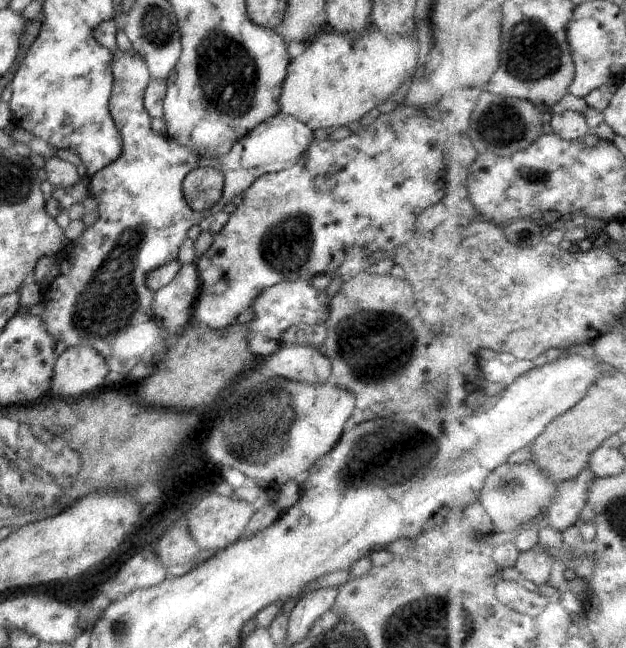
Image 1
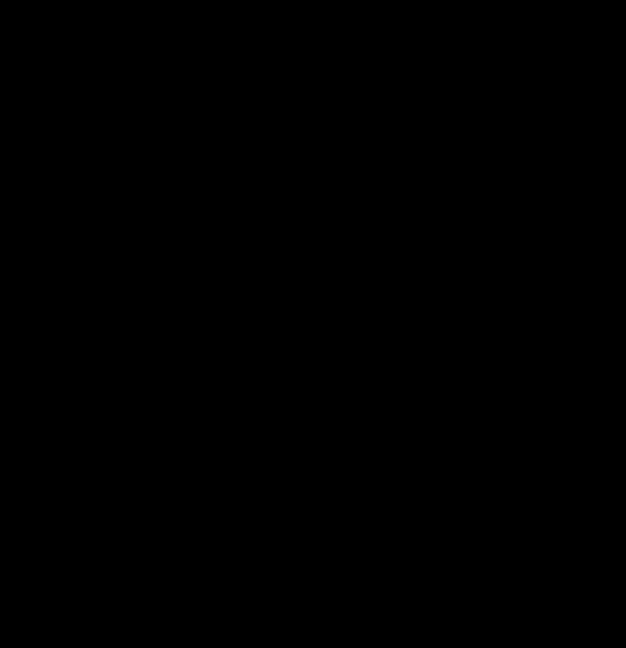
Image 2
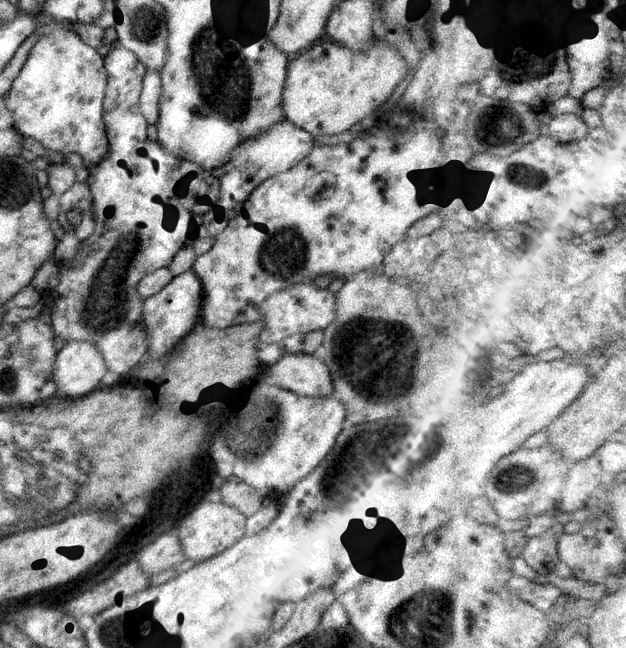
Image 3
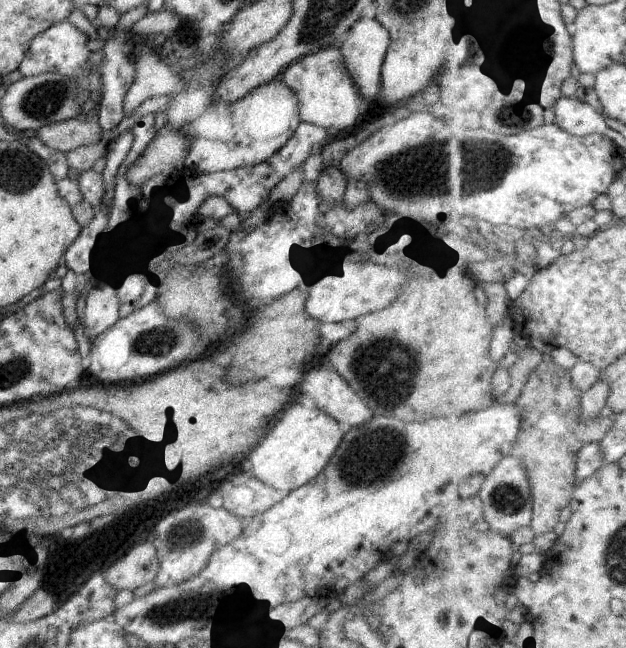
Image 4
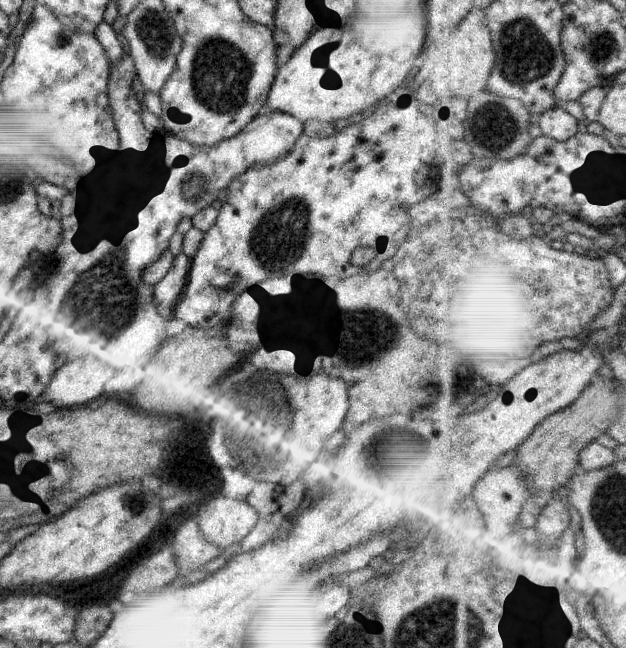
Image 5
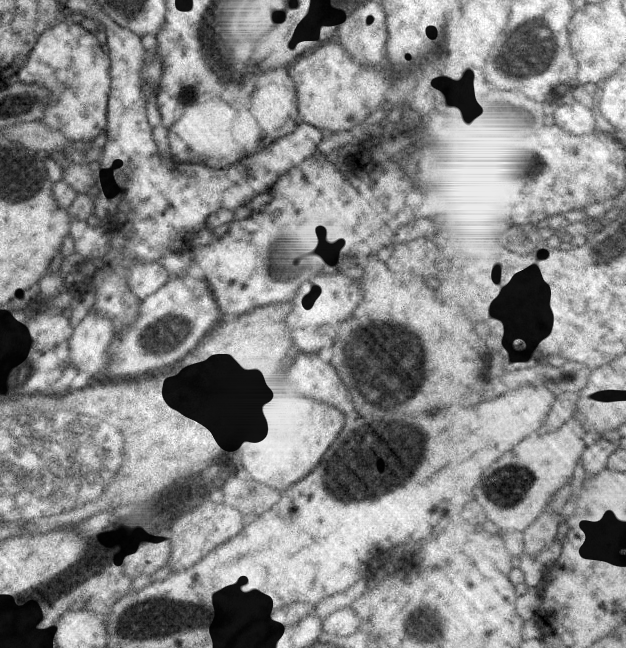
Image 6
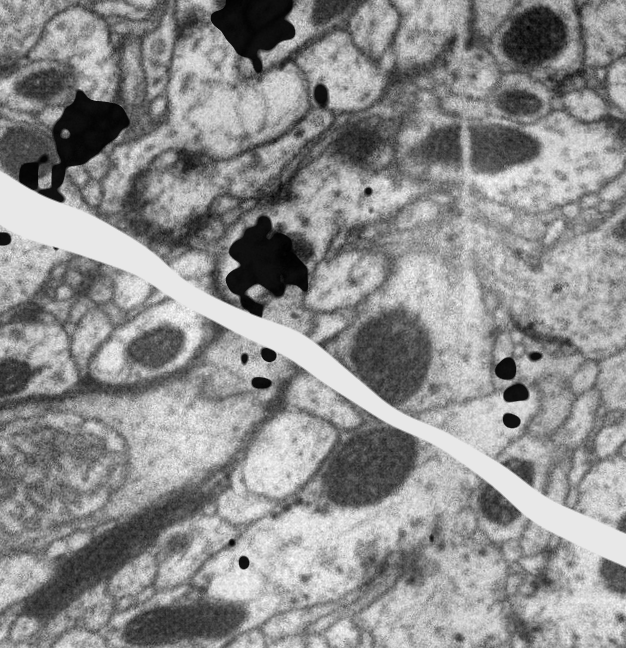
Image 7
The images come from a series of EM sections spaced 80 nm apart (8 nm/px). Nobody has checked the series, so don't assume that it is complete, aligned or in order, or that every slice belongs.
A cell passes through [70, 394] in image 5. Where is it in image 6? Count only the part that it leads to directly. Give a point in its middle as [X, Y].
[88, 349]

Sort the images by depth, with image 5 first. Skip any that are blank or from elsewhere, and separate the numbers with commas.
5, 1, 3, 6, 7, 4

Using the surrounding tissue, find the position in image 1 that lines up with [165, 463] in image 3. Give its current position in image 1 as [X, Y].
[169, 458]

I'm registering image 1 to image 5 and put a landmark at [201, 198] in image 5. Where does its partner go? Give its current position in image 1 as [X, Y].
[208, 201]

